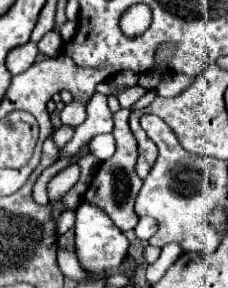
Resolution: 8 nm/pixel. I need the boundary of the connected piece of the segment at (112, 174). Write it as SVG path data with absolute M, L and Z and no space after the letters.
M120 109L118 113L114 113L114 131L112 131L112 135L116 137L116 153L114 153L114 157L106 159L100 165L100 169L98 169L96 177L92 179L92 183L86 191L86 197L84 197L88 203L100 207L114 221L114 225L122 233L134 229L136 223L138 223L138 217L134 213L134 199L136 199L136 195L142 187L142 179L134 171L138 151L136 151L136 139L130 131L130 125L128 125L128 117L130 117L130 109Z

